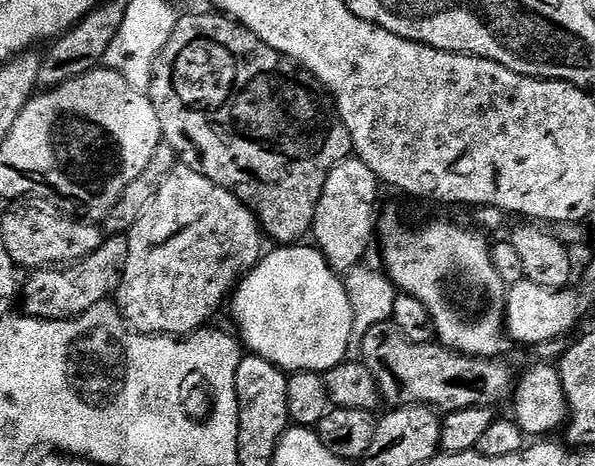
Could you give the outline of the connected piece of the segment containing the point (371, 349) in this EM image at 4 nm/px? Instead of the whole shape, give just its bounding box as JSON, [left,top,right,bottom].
[361,322,516,413]

